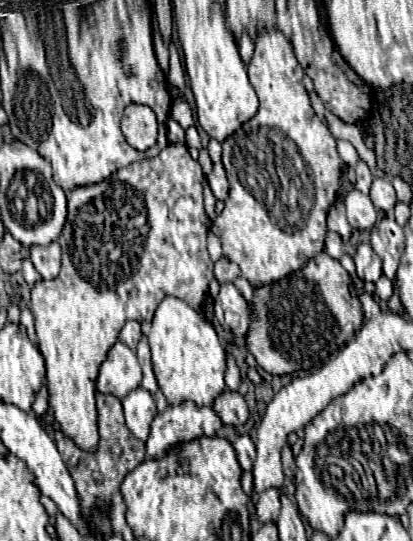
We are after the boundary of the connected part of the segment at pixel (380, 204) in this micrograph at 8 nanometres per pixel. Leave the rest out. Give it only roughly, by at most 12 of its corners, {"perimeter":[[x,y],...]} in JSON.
{"perimeter":[[383,178],[373,180],[369,196],[383,212],[397,200],[393,186]]}

